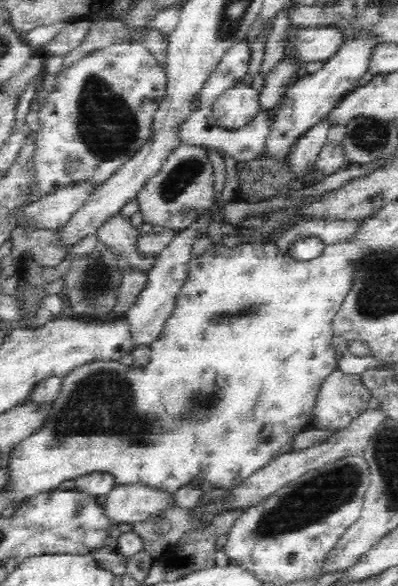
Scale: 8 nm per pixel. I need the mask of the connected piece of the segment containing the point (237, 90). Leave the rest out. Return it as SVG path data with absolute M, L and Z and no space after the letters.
M242 79L234 81L216 97L212 113L216 123L223 128L234 128L244 125L256 113L258 90L244 83Z

